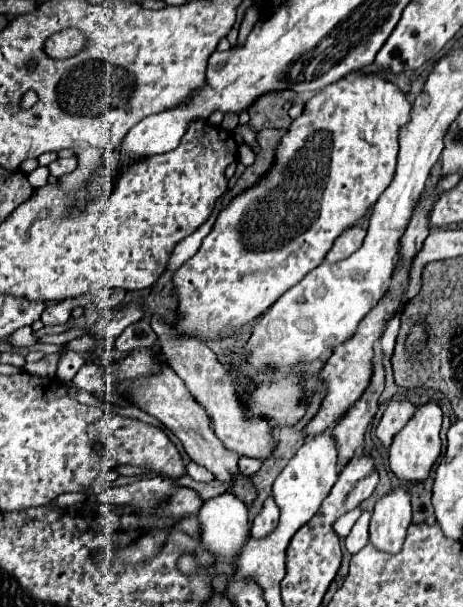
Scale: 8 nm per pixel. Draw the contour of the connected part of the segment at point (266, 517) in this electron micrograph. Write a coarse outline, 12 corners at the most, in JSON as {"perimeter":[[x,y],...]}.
{"perimeter":[[269,497],[253,519],[251,537],[265,539],[277,529],[279,507]]}

